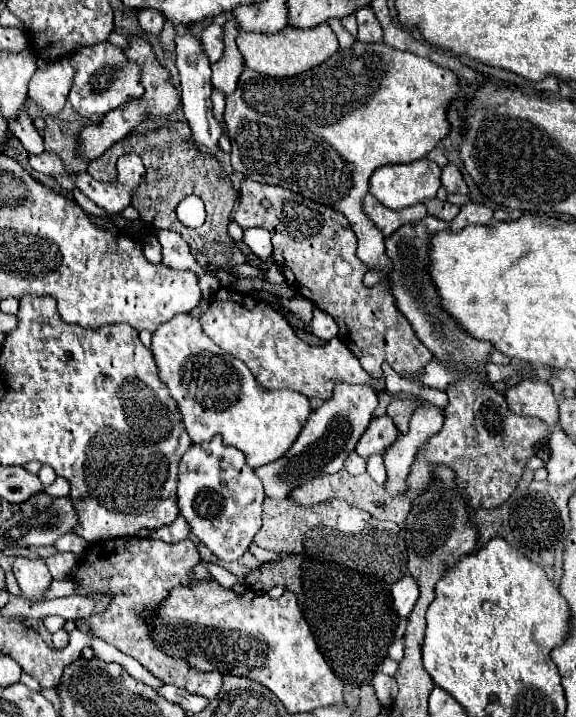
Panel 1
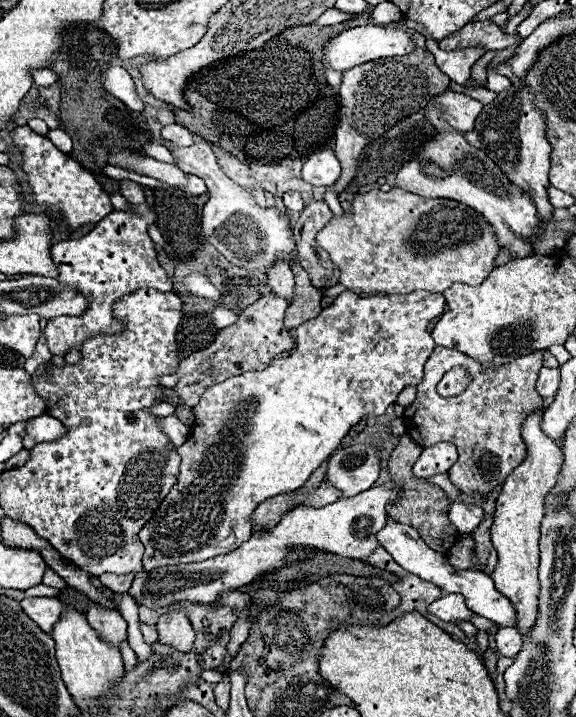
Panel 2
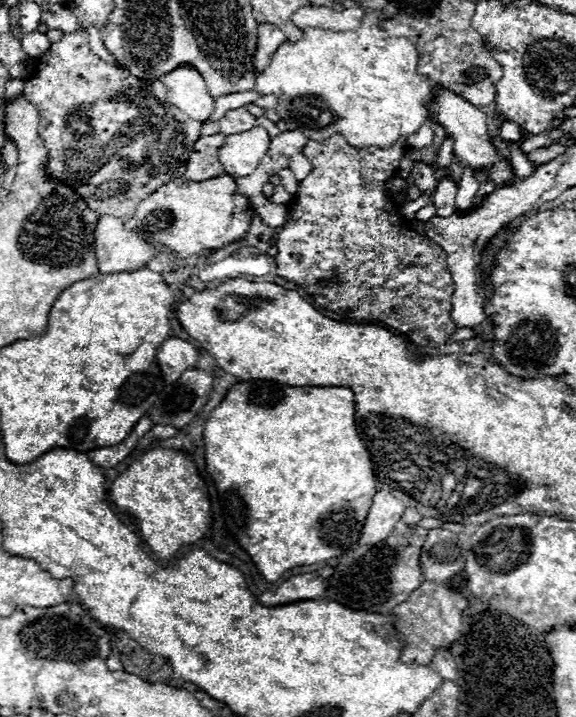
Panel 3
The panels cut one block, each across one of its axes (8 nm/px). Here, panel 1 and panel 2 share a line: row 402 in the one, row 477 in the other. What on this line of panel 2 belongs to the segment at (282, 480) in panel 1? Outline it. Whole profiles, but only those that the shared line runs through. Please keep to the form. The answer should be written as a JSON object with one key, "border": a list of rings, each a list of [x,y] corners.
{"border":[[[358,444],[342,448],[330,456],[324,480],[340,490],[342,498],[350,498],[372,488],[378,474],[380,460],[376,456],[376,450],[372,446]]]}

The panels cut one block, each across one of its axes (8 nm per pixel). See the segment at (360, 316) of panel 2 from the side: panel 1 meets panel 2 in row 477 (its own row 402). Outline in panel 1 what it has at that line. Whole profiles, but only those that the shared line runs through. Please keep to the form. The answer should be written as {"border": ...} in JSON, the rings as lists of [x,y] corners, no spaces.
{"border":[[[190,314],[174,316],[152,334],[152,354],[156,358],[162,380],[166,382],[172,398],[180,406],[186,432],[192,438],[192,442],[208,442],[214,434],[220,434],[224,438],[224,444],[236,446],[246,454],[246,460],[252,468],[258,468],[282,458],[290,450],[292,442],[296,442],[296,438],[300,436],[300,428],[304,428],[304,422],[308,422],[308,414],[312,414],[310,400],[304,398],[302,394],[292,390],[272,392],[262,388],[252,376],[252,372],[248,370],[248,366],[244,366],[244,362],[240,362],[238,358],[232,358],[232,354],[216,346],[204,334],[200,326],[200,318],[194,318]]]}

